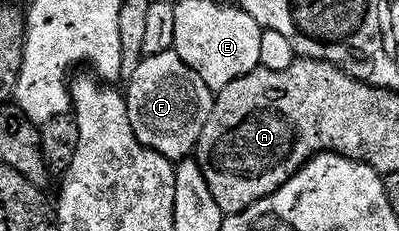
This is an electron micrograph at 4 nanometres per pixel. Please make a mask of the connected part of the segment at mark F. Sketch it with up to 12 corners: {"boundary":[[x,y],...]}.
{"boundary":[[174,51],[144,56],[125,96],[133,135],[194,154],[216,98]]}

